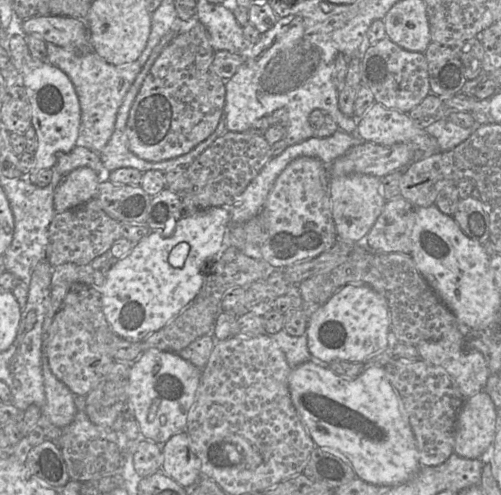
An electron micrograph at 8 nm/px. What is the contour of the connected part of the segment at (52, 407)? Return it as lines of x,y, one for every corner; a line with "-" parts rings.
42,353
42,356
46,395
43,413
53,425
64,428
70,425
76,416
74,394
51,372
46,353

